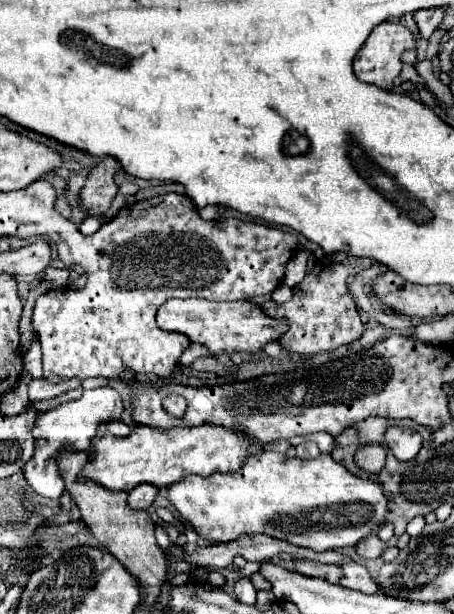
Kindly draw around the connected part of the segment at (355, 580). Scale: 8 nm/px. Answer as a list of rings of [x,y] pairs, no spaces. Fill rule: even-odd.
[[[344,560],[344,562],[340,562],[340,568],[342,568],[342,576],[338,580],[340,586],[346,586],[346,588],[352,588],[352,590],[358,590],[364,594],[378,592],[378,586],[374,586],[374,580],[370,578],[368,570],[360,562]]]

